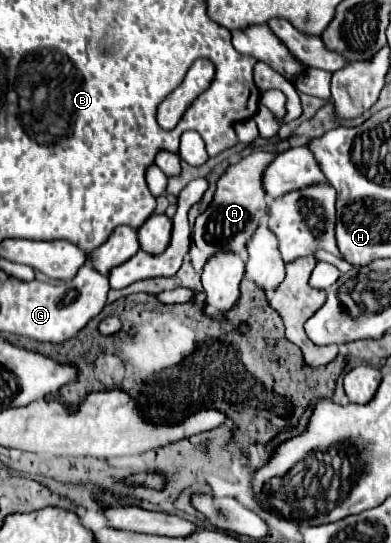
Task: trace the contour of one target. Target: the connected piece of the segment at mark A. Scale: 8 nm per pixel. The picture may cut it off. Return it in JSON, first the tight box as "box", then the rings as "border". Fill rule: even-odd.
{"box":[190,151,276,273],"border":[[[256,151],[248,157],[244,157],[240,163],[228,167],[228,171],[218,181],[216,197],[212,205],[196,219],[194,231],[192,231],[192,245],[190,245],[190,257],[196,273],[202,273],[208,257],[216,253],[236,253],[240,257],[246,255],[246,241],[254,235],[254,229],[260,225],[260,221],[268,213],[266,203],[266,191],[262,185],[262,177],[270,161],[274,161],[276,153],[264,153]]]}

